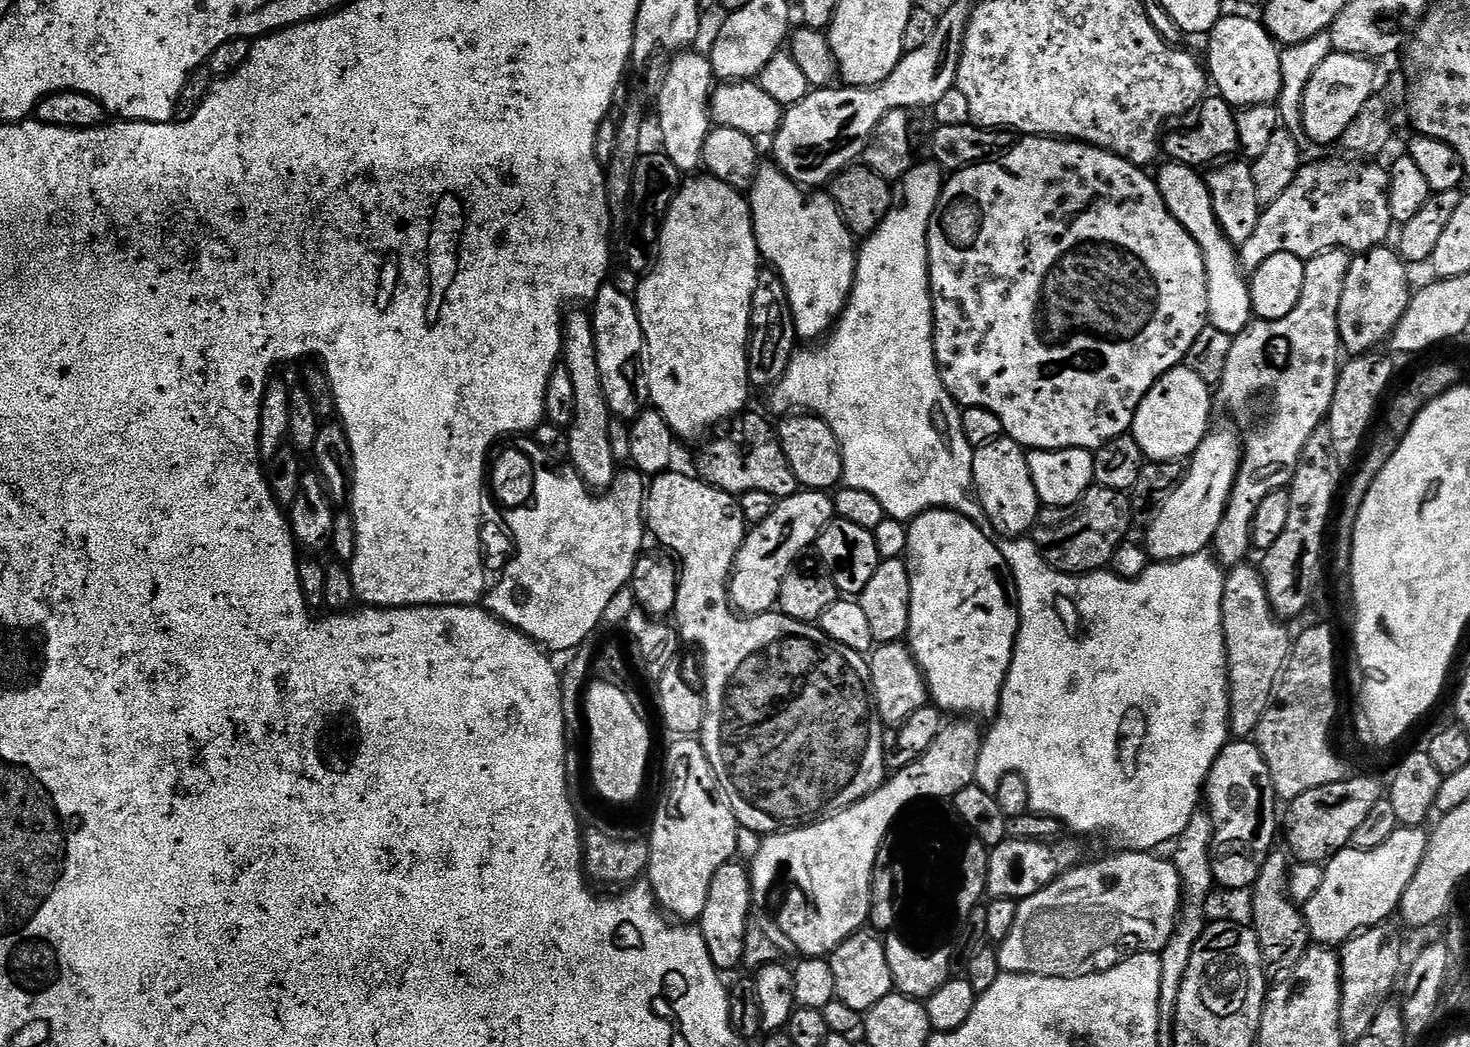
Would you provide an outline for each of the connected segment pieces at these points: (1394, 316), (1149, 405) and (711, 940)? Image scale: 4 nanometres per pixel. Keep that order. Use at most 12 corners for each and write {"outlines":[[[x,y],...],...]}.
{"outlines":[[[1391,247],[1353,255],[1338,330],[1343,351],[1387,341],[1410,299]],[[1177,366],[1142,398],[1130,434],[1149,461],[1191,457],[1214,396]],[[743,863],[722,866],[698,927],[721,973],[739,969],[752,878]]]}

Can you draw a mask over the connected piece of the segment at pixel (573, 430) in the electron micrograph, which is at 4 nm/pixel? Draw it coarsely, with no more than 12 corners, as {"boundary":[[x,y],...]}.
{"boundary":[[592,317],[564,318],[562,367],[574,385],[567,459],[592,490],[618,465]]}

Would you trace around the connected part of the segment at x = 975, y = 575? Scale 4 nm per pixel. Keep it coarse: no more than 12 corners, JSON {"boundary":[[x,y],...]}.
{"boundary":[[908,524],[906,643],[931,703],[995,717],[1020,629],[999,543]]}

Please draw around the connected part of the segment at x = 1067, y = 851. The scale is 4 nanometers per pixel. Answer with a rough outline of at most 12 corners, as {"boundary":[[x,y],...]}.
{"boundary":[[1007,839],[988,853],[987,895],[1017,902],[1081,863],[1070,841]]}

